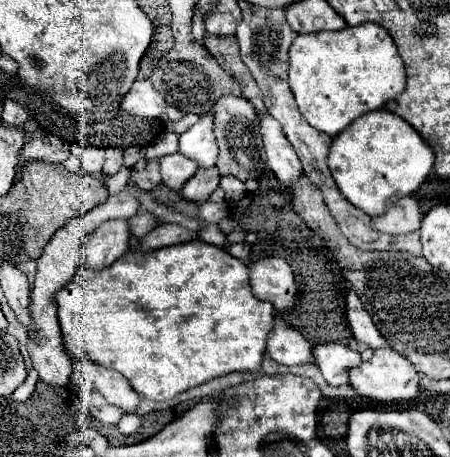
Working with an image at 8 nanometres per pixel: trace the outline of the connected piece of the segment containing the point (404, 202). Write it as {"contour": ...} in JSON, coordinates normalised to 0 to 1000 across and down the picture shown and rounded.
{"contour":[[[902,431],[889,435],[876,453],[867,453],[867,462],[858,462],[853,470],[840,470],[840,479],[827,475],[827,488],[849,510],[907,514],[933,501],[938,475],[942,470],[933,462],[929,440],[920,431]]]}

